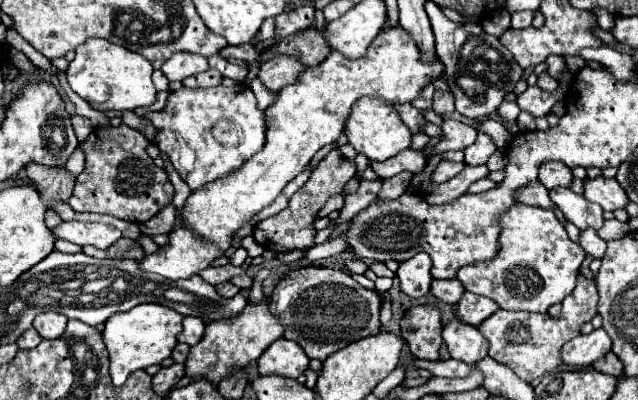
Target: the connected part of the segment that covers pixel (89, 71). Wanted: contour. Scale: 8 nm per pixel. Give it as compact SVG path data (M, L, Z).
M88 39L76 47L76 57L70 61L66 77L70 89L98 111L134 111L156 101L152 71L154 69L146 57L126 51L126 47L114 45L106 39Z

